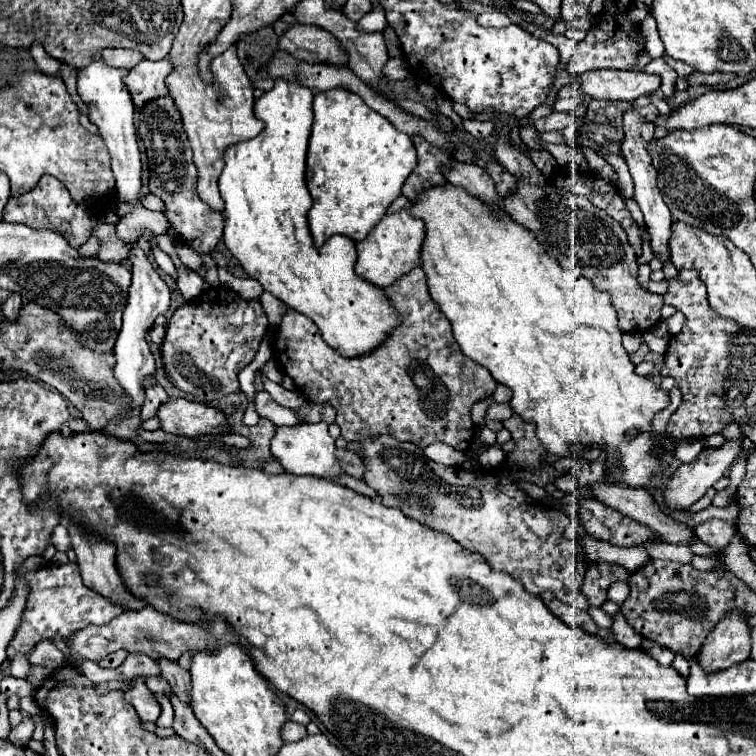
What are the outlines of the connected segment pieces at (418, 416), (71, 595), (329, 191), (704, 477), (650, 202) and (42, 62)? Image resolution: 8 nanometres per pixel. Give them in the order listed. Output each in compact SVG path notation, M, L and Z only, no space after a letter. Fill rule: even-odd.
M421 265L415 267L411 273L403 275L395 285L387 287L385 295L401 313L401 325L393 331L391 339L387 339L377 351L353 359L345 359L337 351L333 351L321 339L319 329L309 317L289 309L279 325L277 347L273 351L275 359L279 361L279 367L295 381L297 391L303 393L307 401L329 403L337 411L337 425L341 427L341 437L349 443L359 441L363 437L387 433L399 441L411 441L421 449L435 441L441 441L459 451L467 451L473 445L475 437L475 425L471 421L469 411L475 401L485 399L495 391L497 381L485 367L461 353L451 333L451 323L441 315L439 307L429 297Z
M71 581L71 583L57 583L57 589L53 591L41 591L43 595L39 597L39 583L31 583L31 597L27 601L27 607L23 611L23 623L19 625L19 631L15 633L15 639L11 639L7 647L7 657L13 659L17 655L29 655L33 647L41 641L53 641L55 637L69 641L75 631L81 631L87 625L105 625L113 617L121 615L123 609L109 603L89 587L85 587L81 581ZM81 589L83 589L83 601L81 601Z
M343 89L317 93L313 99L313 131L307 149L307 187L313 197L309 211L309 229L315 247L321 247L333 235L345 235L353 241L365 239L367 233L383 219L389 205L401 195L405 179L417 165L413 141L397 131L383 115L363 103L359 95Z
M725 441L725 445L721 449L703 449L699 453L697 461L689 463L689 465L681 465L673 473L673 477L669 479L669 483L663 489L665 505L675 511L689 509L695 501L699 501L707 493L709 487L713 487L713 483L717 483L727 473L727 469L733 465L733 461L737 459L739 453L741 453L741 441Z
M633 105L631 109L627 109L623 113L623 131L625 131L625 139L623 139L623 145L621 145L621 151L623 151L623 157L629 165L629 173L635 181L635 201L639 203L641 211L643 211L643 217L645 217L645 225L651 233L651 249L657 251L661 255L661 261L665 263L669 259L669 247L667 247L667 241L671 237L671 213L669 213L669 207L663 203L663 197L661 197L661 191L657 187L657 171L655 167L651 165L651 157L647 153L647 145L649 141L653 139L653 121L657 117L657 109L655 105L645 105L645 107L639 107L639 105Z
M35 43L31 47L31 55L33 55L33 59L35 59L41 73L45 73L45 75L61 75L61 63L57 59L51 59L39 43Z

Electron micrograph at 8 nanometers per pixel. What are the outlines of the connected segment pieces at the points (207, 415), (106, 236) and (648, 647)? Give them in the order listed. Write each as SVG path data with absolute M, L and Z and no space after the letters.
M169 399L169 403L163 405L157 415L161 419L161 429L173 435L201 437L231 433L231 427L227 427L227 415L223 411L187 399Z
M99 225L99 229L93 231L93 235L101 241L99 259L103 263L123 263L123 260L128 258L128 244L117 239L115 227Z
M643 639L641 649L643 649L643 651L647 651L647 653L649 653L657 663L661 663L661 665L671 665L671 663L673 663L673 659L675 659L675 653L673 653L671 649L661 647L659 643L649 641L649 639Z

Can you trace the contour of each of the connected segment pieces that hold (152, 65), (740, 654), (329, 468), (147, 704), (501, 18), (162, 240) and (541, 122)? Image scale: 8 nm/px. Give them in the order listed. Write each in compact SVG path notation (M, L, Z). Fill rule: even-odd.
M143 59L135 69L129 71L127 77L123 77L123 83L131 91L131 99L135 103L135 109L143 107L143 103L149 103L151 99L159 99L167 95L165 77L173 69L169 59L163 61L147 61Z
M733 611L707 635L701 651L697 653L699 665L703 665L707 673L723 671L749 659L751 627L747 625L747 619L747 615Z
M299 423L295 427L277 427L271 439L271 453L287 473L315 477L337 477L343 473L339 461L335 459L335 441L329 435L327 423Z
M137 677L129 683L131 687L123 691L123 697L127 699L127 703L133 705L141 721L157 721L157 717L161 715L161 705L157 703L155 695L147 689L145 677Z
M501 11L481 13L481 15L477 17L477 23L479 23L479 25L483 25L483 27L507 27L507 25L511 25L509 17L507 17L507 15L503 15Z
M167 234L163 235L165 236L155 237L159 248L171 258L176 267L185 267L185 269L189 269L181 262L180 258L178 257L175 251L174 245L172 244L173 242L170 240L168 236L166 236Z
M551 111L547 117L541 117L535 121L535 129L537 131L563 131L573 121L575 121L575 117L571 113Z

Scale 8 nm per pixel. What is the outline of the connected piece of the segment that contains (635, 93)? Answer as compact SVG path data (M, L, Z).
M599 69L587 71L575 79L581 93L591 99L605 101L633 101L641 95L649 95L659 89L661 79L643 71L615 71Z

